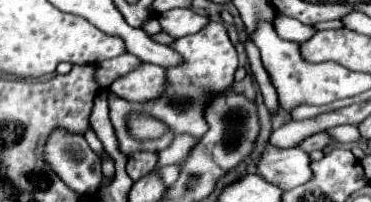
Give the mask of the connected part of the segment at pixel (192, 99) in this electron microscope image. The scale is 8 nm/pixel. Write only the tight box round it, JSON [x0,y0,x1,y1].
[109,21,237,155]

